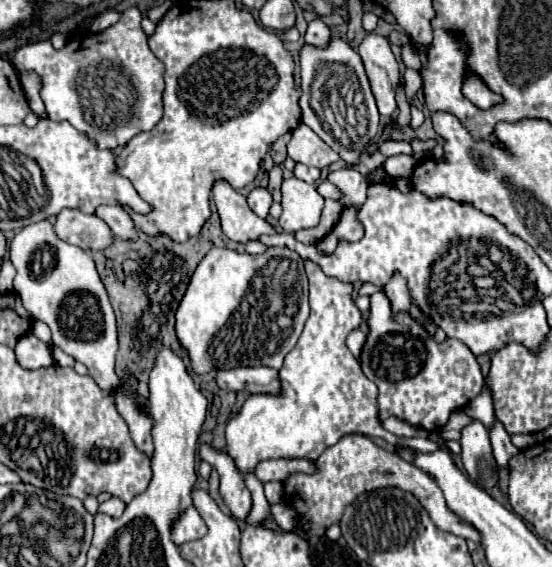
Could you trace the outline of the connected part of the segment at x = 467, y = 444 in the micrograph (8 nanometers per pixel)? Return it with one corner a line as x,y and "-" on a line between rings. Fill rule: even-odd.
474,421
472,425
464,427
460,445
462,445
462,465
470,475
470,479
482,489
498,487
500,471
492,457
486,427
480,421

